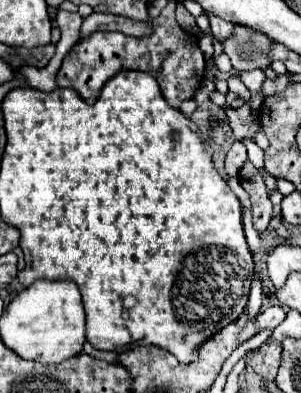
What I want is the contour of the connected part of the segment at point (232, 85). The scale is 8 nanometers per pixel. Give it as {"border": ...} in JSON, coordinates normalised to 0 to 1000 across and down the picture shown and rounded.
{"border":[[[767,193],[761,204],[754,204],[754,214],[761,214],[761,234],[781,234],[794,249],[807,249],[807,254],[827,254],[827,229],[821,229],[821,219],[787,198],[787,193]]]}

